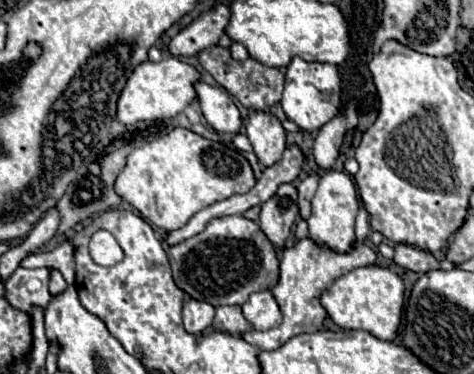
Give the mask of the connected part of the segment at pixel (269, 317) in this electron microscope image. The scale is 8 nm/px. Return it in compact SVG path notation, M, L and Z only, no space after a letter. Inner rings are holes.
M258 291L248 297L248 301L242 305L244 317L252 323L254 329L272 329L282 323L282 313L274 301L274 295L270 291Z

